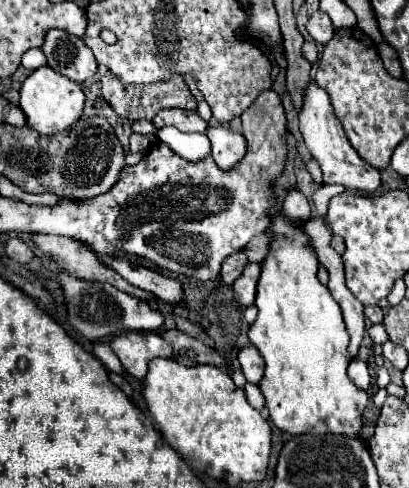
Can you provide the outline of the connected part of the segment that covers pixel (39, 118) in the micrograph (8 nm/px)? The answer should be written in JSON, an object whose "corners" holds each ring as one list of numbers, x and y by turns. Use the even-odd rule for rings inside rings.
{"corners":[[42,66,36,68,20,88,20,108,26,114,28,126,38,130,40,134,58,134,68,126,76,124,82,116,84,108,84,92,80,84,56,74,52,68]]}

